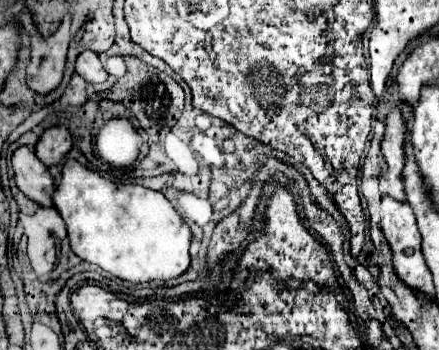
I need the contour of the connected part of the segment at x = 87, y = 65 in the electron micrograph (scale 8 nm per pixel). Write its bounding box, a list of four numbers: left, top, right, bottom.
[75,51,107,83]

